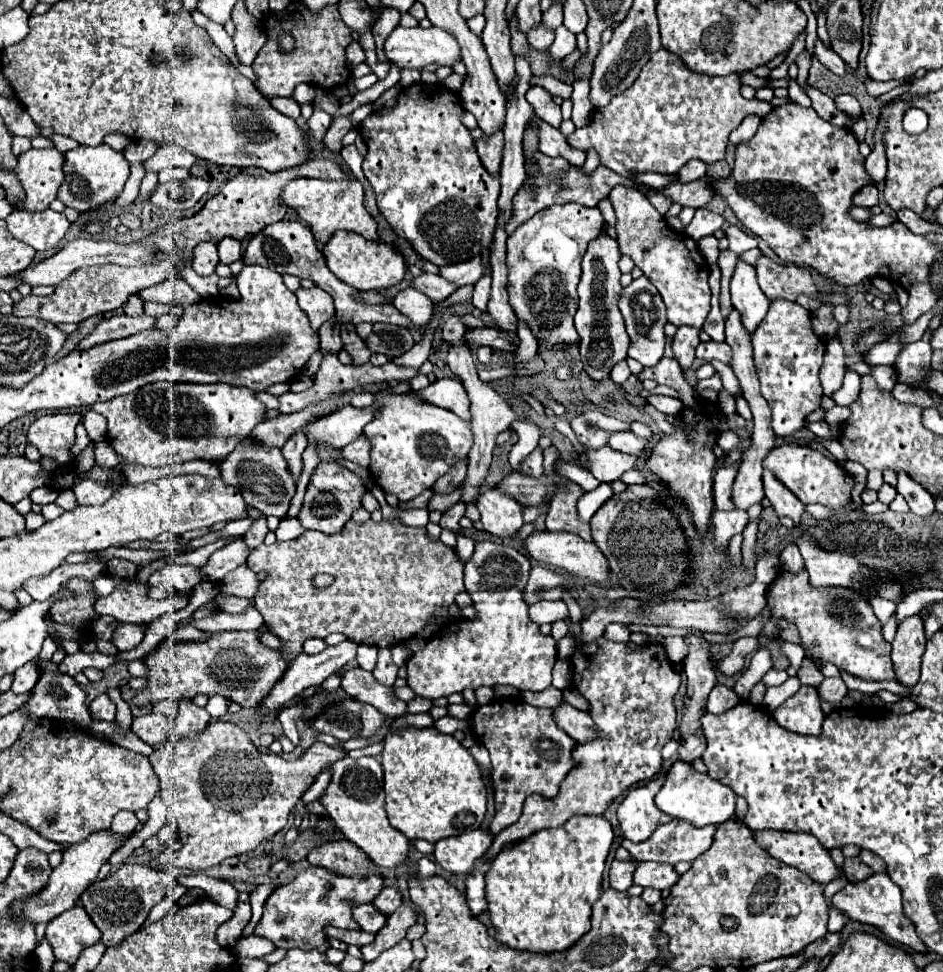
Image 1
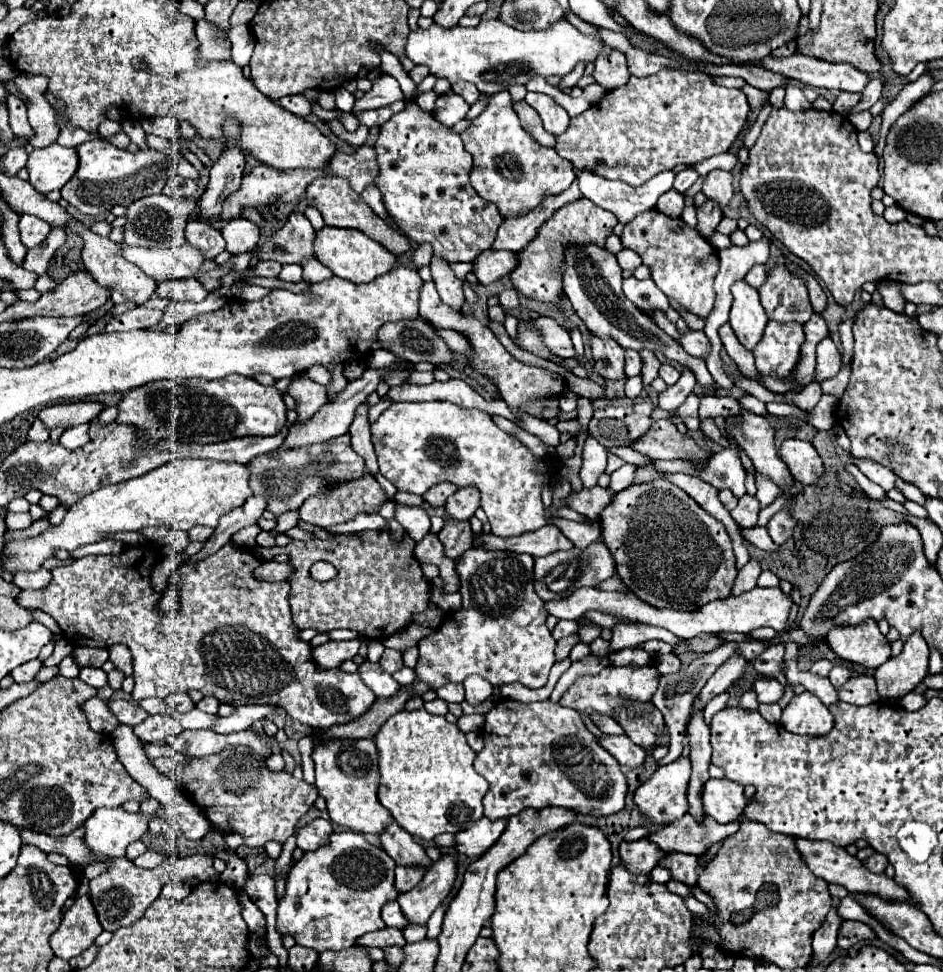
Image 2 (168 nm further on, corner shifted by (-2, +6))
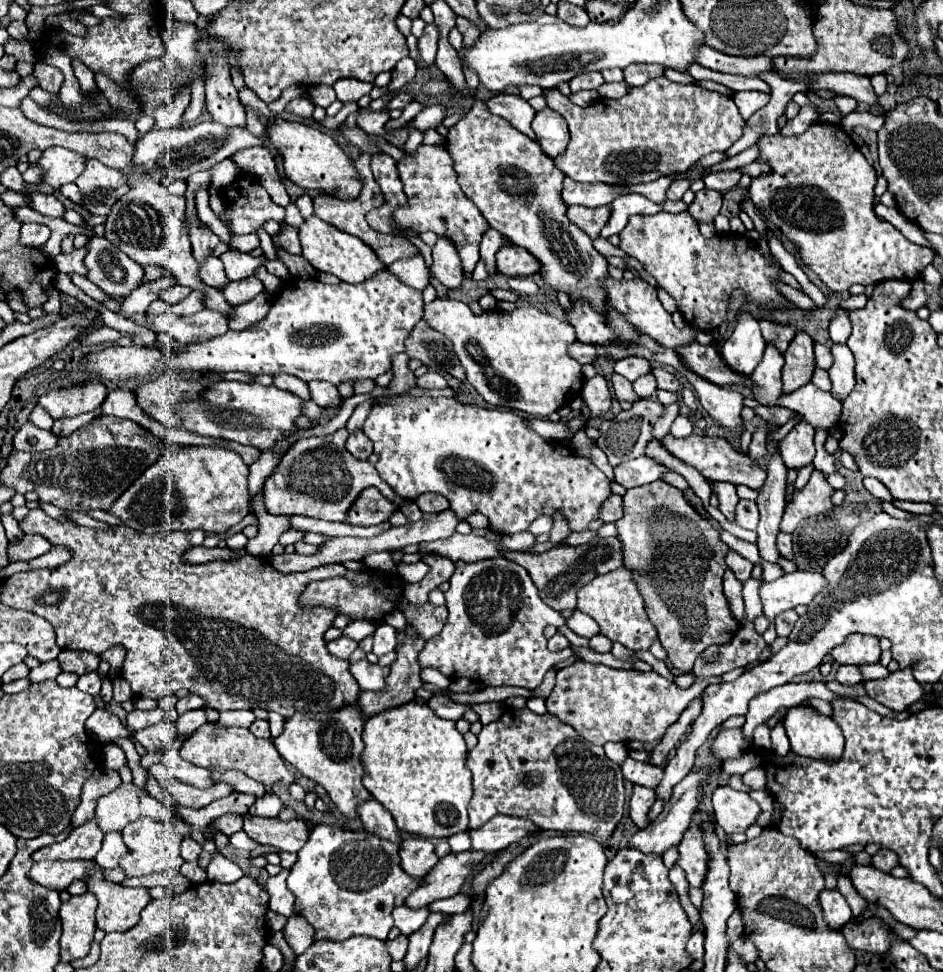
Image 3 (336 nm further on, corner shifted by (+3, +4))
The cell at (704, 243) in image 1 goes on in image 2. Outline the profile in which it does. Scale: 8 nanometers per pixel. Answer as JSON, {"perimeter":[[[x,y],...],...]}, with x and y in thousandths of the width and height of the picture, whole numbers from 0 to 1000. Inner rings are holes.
{"perimeter":[[[749,207],[747,213],[740,215],[740,240],[747,244],[747,246],[753,246],[757,240],[759,240],[759,234],[766,225],[766,219],[761,215],[761,211],[757,207]]]}

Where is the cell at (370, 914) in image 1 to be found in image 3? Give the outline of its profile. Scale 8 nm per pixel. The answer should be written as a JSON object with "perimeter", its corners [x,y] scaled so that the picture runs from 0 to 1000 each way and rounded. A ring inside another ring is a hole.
{"perimeter":[[[432,931],[421,933],[417,937],[417,945],[419,945],[419,954],[427,960],[427,962],[436,962],[442,956],[446,956],[446,952],[453,948],[455,943],[455,933],[449,935],[436,935]]]}

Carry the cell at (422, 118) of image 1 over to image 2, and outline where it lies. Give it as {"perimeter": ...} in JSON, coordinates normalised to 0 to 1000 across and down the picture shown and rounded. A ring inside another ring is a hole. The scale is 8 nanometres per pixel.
{"perimeter":[[[433,104],[428,114],[420,116],[403,129],[399,162],[403,172],[399,192],[405,199],[405,207],[414,225],[433,246],[441,248],[443,252],[454,250],[458,254],[458,262],[469,264],[475,271],[503,269],[507,260],[520,256],[520,252],[524,250],[524,240],[534,225],[528,219],[526,211],[511,207],[511,203],[503,199],[503,192],[498,190],[501,162],[498,157],[494,157],[488,137],[481,137],[477,131],[469,129],[458,116],[445,112],[441,104]]]}

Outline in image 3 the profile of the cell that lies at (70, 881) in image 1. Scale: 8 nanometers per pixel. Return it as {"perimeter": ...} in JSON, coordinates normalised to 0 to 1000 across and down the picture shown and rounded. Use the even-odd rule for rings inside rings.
{"perimeter":[[[128,806],[122,814],[109,818],[103,826],[101,841],[109,853],[109,857],[128,855],[133,847],[139,847],[147,841],[162,841],[166,845],[179,845],[188,849],[188,855],[200,859],[203,853],[192,843],[186,843],[175,828],[162,822],[154,812],[141,806]]]}

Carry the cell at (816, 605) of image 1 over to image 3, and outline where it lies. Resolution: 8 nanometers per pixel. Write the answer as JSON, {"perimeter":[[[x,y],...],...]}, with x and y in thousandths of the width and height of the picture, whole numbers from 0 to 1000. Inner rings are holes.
{"perimeter":[[[900,653],[898,659],[881,670],[881,676],[890,684],[917,684],[917,682],[930,682],[934,674],[932,657],[924,653]]]}

